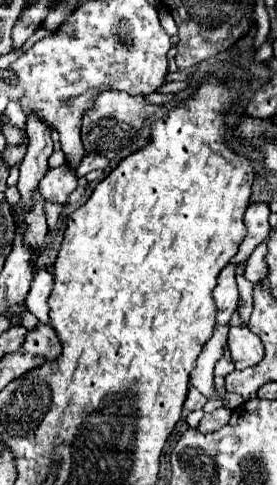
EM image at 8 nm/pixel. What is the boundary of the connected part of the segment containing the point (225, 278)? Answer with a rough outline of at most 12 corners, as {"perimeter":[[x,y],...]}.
{"perimeter":[[226,265],[214,289],[216,327],[238,305],[236,265]]}

